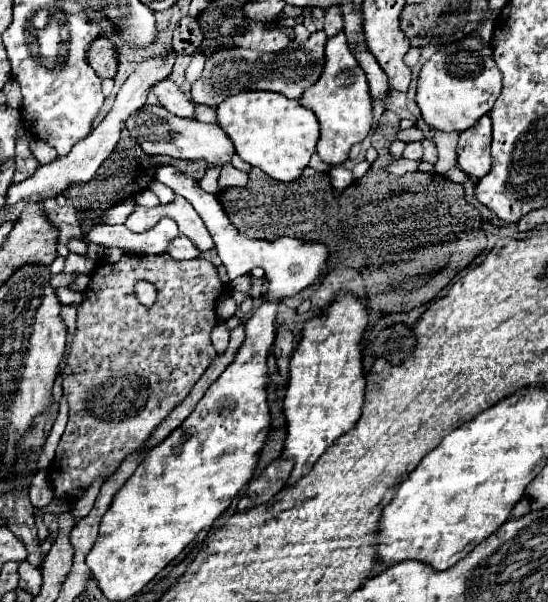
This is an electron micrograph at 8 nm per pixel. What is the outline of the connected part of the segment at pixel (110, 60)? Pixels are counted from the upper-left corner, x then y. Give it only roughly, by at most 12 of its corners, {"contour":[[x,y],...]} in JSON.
{"contour":[[96,38],[86,62],[100,78],[114,78],[116,52],[106,38]]}

